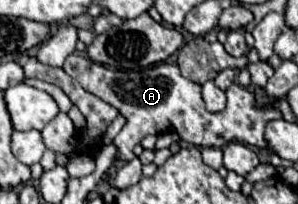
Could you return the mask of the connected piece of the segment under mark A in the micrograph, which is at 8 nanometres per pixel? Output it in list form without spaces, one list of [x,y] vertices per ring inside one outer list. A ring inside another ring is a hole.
[[[69,55],[63,65],[65,73],[71,75],[75,81],[81,83],[81,87],[97,97],[101,97],[105,103],[113,105],[123,117],[125,125],[119,131],[119,135],[111,141],[117,147],[117,161],[129,163],[133,159],[133,147],[149,133],[165,133],[173,127],[173,131],[179,135],[181,141],[197,145],[197,147],[225,147],[229,141],[237,139],[261,149],[267,149],[265,143],[265,125],[271,119],[279,119],[281,113],[277,109],[263,111],[253,93],[243,89],[241,85],[233,83],[227,93],[227,105],[219,113],[211,113],[205,109],[205,103],[201,99],[201,87],[189,79],[185,79],[179,73],[177,65],[161,63],[147,71],[111,71],[101,63],[93,63],[87,57],[81,55]]]

